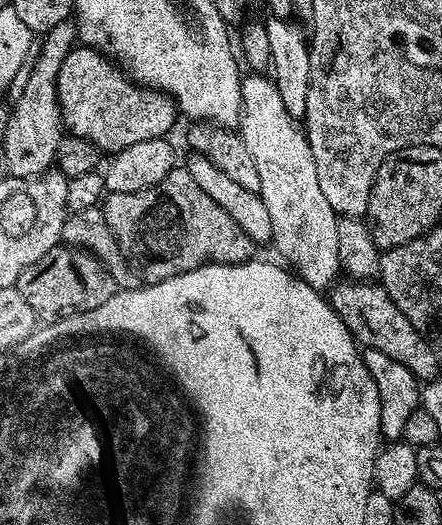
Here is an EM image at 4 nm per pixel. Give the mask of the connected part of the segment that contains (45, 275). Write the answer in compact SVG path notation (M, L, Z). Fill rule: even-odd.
M60 243L45 255L41 255L37 263L21 271L17 288L21 295L25 295L25 303L33 307L36 318L40 322L50 323L97 308L111 298L117 286L107 274L107 269L93 254Z

